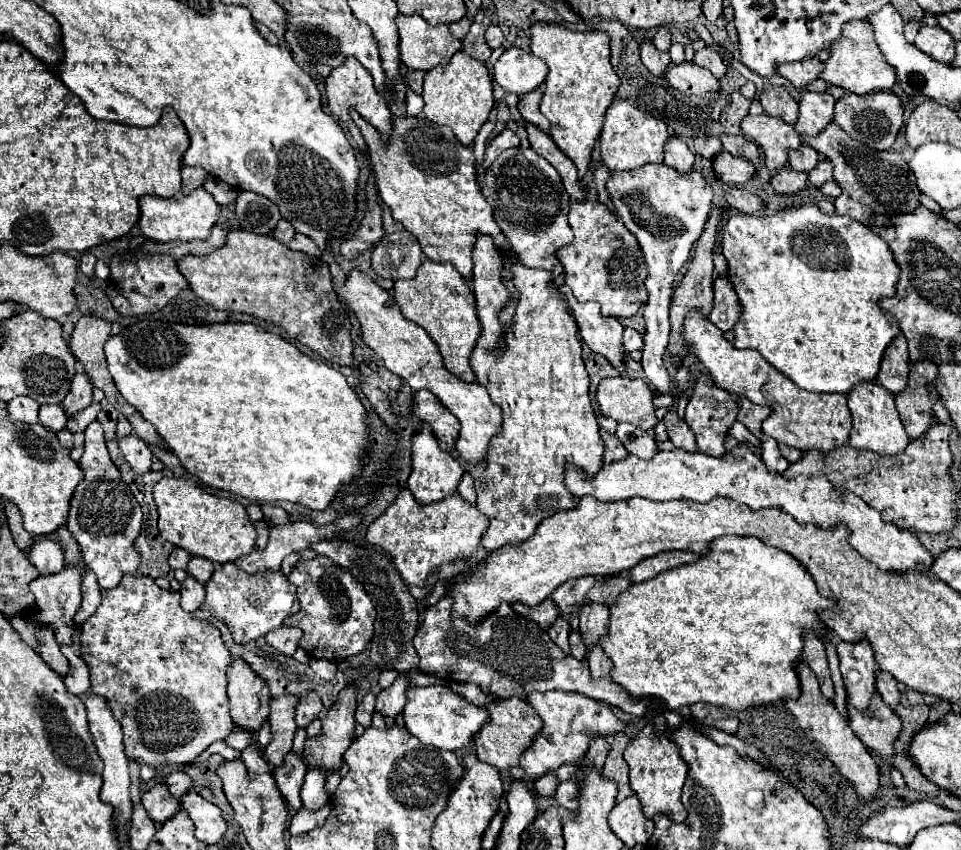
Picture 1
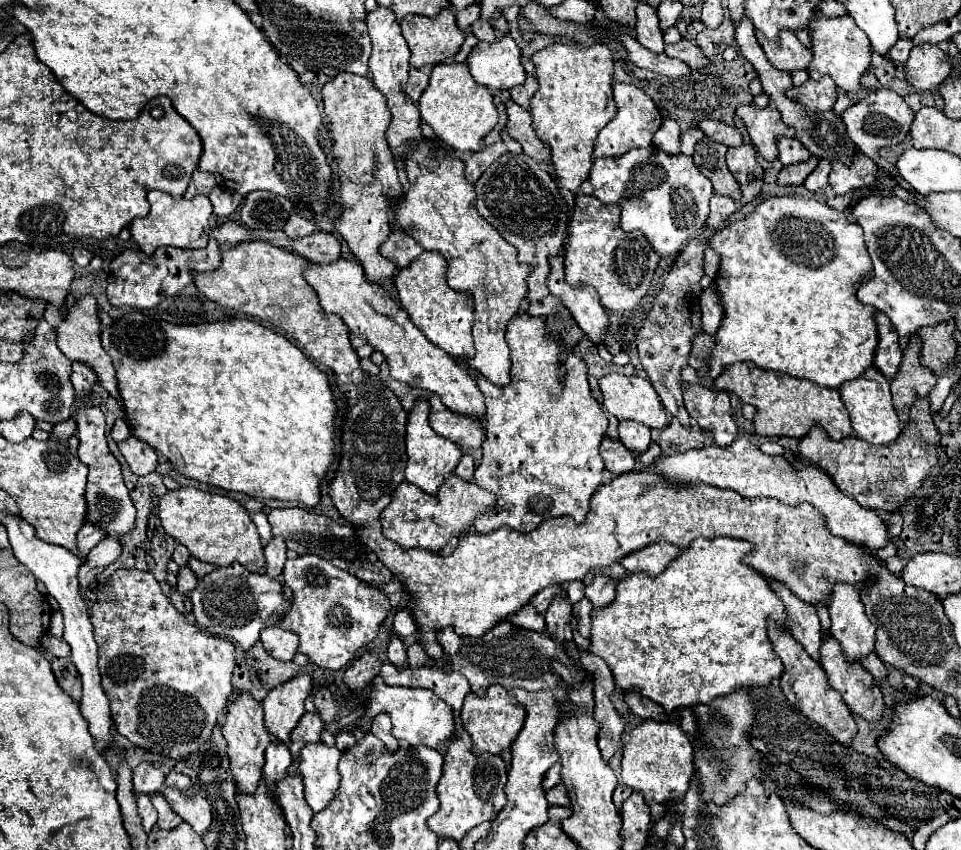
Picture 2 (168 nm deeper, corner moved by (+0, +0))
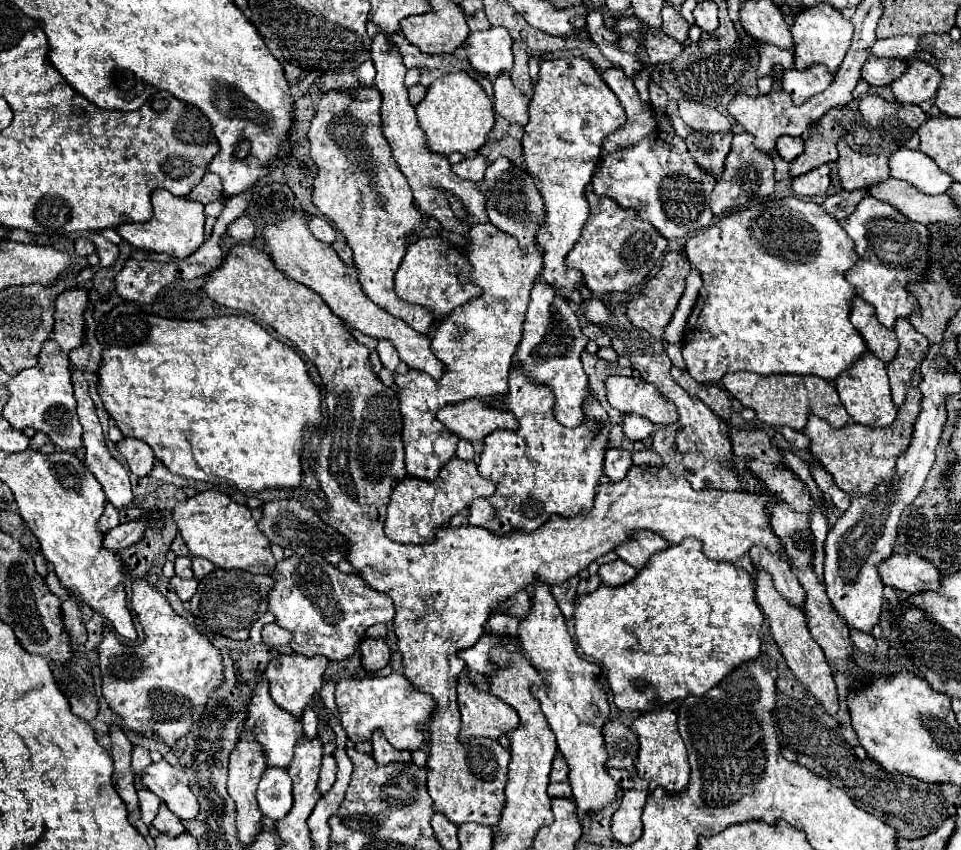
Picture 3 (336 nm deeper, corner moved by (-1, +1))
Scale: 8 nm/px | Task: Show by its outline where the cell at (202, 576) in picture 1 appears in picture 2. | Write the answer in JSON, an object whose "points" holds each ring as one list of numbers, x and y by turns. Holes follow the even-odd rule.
{"points":[[191,556,191,560,189,560,187,564,189,564,189,568,195,572,197,578,203,578,203,576,207,576,209,572,215,570,215,566,211,566,211,564,207,564,207,562,201,562,201,560,193,558,193,556]]}

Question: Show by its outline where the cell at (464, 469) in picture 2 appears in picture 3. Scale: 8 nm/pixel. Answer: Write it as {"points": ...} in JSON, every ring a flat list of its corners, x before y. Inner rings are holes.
{"points":[[460,439,458,449,456,449,456,457,464,459,464,461,472,461,474,459,474,449,472,449,472,445,466,439]]}

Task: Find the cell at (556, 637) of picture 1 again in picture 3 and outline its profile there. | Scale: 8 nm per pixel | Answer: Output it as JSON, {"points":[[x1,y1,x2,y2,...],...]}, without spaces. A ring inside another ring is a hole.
{"points":[[572,577,556,587,552,587,552,595,562,611,562,615,570,621,574,617,574,599,576,599,576,587,578,587,580,577]]}

